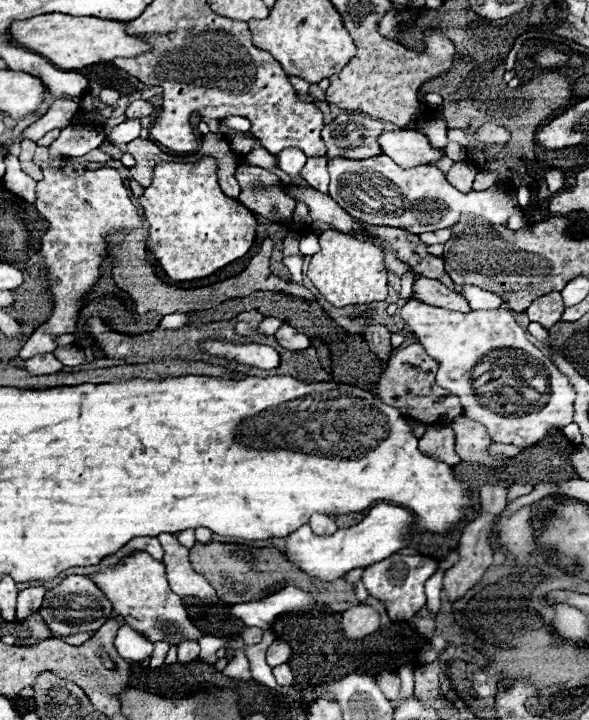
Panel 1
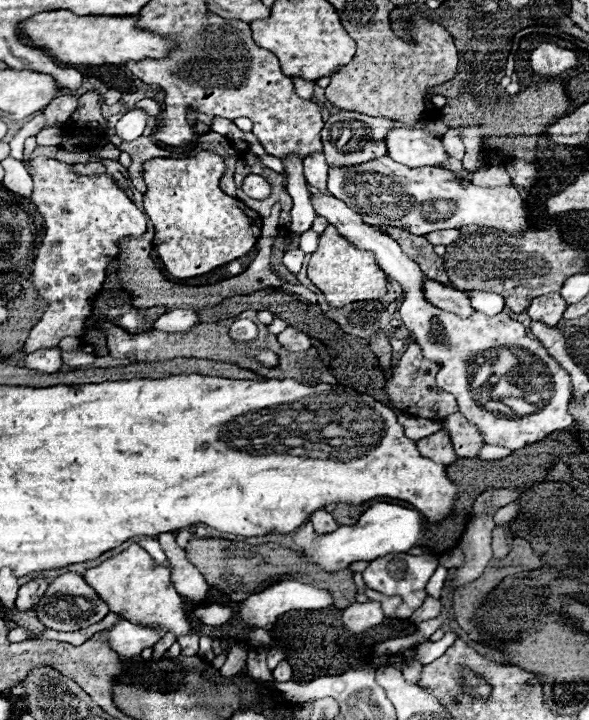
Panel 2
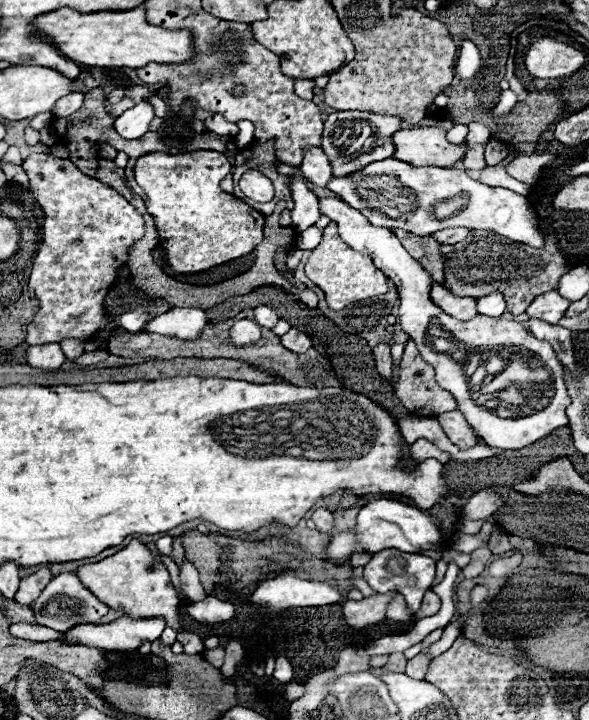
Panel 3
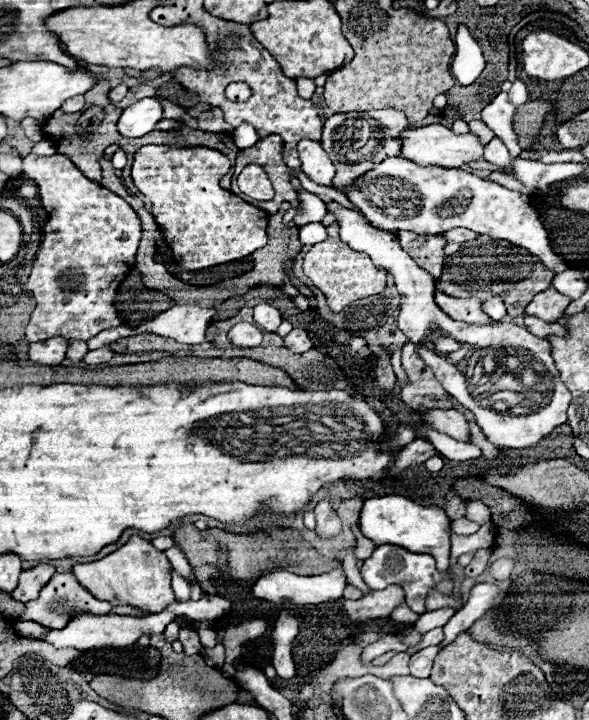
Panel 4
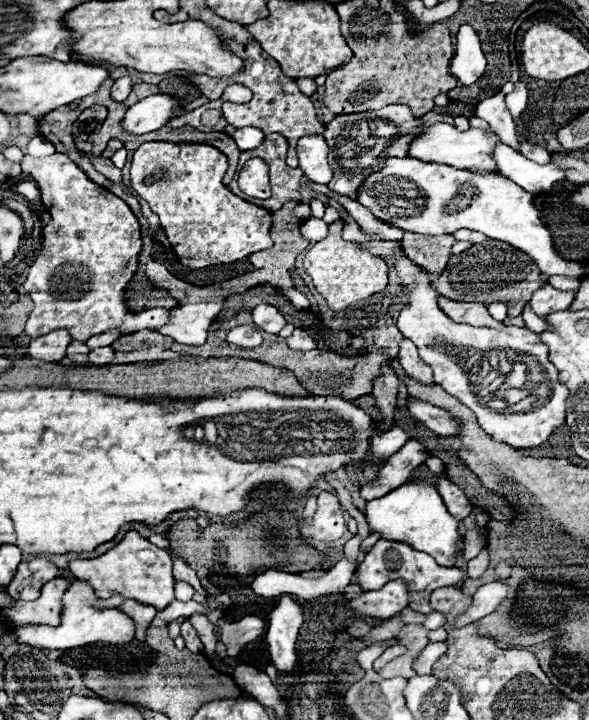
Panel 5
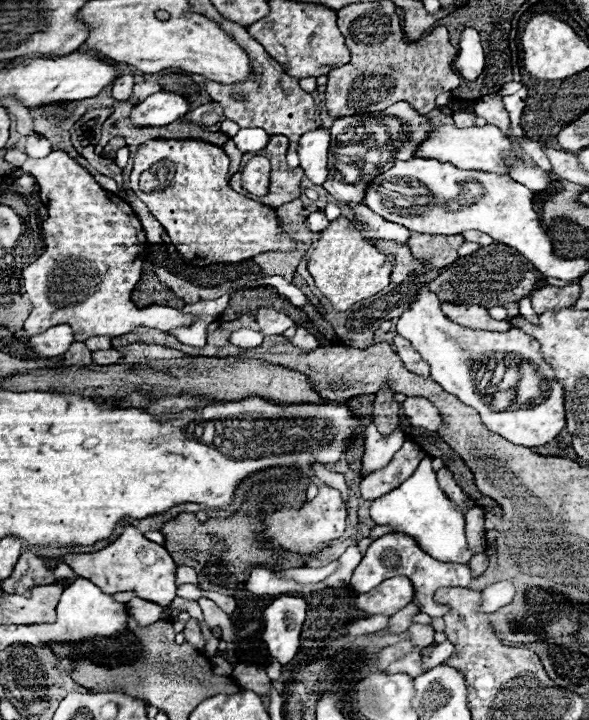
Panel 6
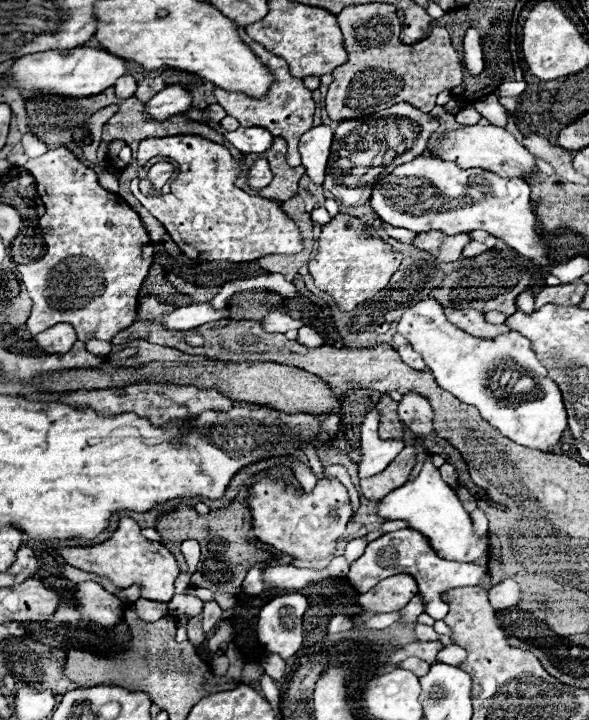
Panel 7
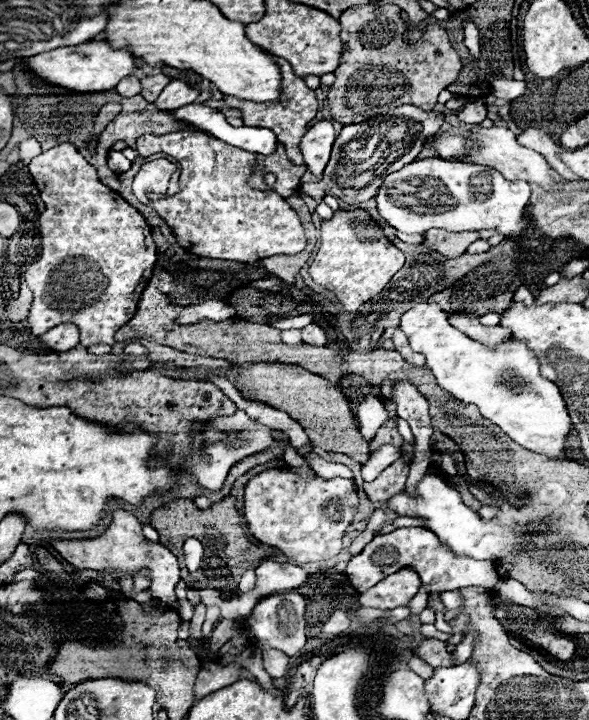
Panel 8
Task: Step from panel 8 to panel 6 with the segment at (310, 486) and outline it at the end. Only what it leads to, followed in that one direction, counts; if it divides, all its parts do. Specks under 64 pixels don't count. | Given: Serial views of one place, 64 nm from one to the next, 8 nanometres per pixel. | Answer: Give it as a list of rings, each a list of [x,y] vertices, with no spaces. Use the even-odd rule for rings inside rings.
[[[320,486],[318,496],[310,504],[304,504],[300,510],[274,510],[270,502],[262,502],[262,506],[264,506],[264,524],[266,524],[264,536],[274,546],[280,546],[292,552],[316,554],[332,540],[338,540],[346,530],[348,510],[344,508],[340,492],[330,486]]]

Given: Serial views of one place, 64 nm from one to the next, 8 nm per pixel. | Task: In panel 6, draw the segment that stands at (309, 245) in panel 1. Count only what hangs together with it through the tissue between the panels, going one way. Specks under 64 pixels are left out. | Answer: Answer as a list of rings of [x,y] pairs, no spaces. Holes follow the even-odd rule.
[[[312,212],[312,214],[308,216],[306,224],[308,224],[308,230],[310,230],[312,234],[318,234],[318,232],[322,232],[330,222],[328,222],[328,218],[324,216],[324,212]]]

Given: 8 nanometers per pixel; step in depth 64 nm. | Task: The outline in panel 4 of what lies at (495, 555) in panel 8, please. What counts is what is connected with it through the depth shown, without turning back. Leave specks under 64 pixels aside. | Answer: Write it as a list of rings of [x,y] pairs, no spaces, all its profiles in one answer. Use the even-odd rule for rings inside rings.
[[[400,494],[366,500],[360,510],[360,532],[364,538],[372,540],[374,546],[396,544],[408,552],[432,554],[440,572],[450,564],[450,522],[448,516],[432,502],[418,502]]]

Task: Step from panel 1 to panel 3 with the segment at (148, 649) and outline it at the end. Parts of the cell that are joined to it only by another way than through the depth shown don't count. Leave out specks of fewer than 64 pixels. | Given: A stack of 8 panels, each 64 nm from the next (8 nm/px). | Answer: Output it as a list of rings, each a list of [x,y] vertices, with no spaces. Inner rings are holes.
[[[122,616],[106,626],[80,624],[66,632],[64,644],[86,644],[92,648],[106,648],[118,652],[134,652],[142,642],[154,642],[160,638],[166,622],[162,618],[152,620],[132,620]]]

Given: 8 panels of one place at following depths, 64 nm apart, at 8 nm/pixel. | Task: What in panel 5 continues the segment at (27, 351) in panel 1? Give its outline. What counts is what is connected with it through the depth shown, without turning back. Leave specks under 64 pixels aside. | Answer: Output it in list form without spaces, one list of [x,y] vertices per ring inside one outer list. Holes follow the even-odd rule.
[[[52,154],[46,158],[34,158],[24,156],[22,160],[22,172],[28,172],[30,178],[36,180],[40,188],[42,202],[50,206],[52,222],[44,226],[44,242],[42,250],[36,258],[36,262],[28,270],[26,278],[26,292],[30,292],[34,300],[34,310],[26,322],[26,334],[34,340],[38,336],[46,336],[48,332],[54,332],[56,328],[68,330],[72,340],[86,342],[88,338],[106,332],[106,330],[122,330],[122,332],[136,332],[140,328],[160,328],[168,316],[170,310],[164,308],[152,308],[141,312],[130,312],[124,306],[124,288],[132,280],[136,268],[138,268],[138,254],[142,248],[140,240],[140,222],[130,210],[130,206],[108,192],[106,188],[94,184],[66,154]]]

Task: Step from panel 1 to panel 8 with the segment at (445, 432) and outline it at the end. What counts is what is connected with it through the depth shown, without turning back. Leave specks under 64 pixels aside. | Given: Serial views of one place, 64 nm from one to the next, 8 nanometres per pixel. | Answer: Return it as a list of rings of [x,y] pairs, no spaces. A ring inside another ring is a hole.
[[[402,454],[376,480],[364,482],[364,492],[368,494],[368,498],[372,502],[386,502],[394,494],[398,494],[400,488],[404,488],[404,484],[406,484],[410,462],[412,462],[412,456],[410,454]]]

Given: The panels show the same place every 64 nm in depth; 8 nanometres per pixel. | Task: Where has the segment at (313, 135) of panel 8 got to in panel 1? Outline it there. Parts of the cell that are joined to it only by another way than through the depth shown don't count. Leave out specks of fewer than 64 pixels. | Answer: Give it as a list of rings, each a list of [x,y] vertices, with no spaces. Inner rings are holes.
[[[308,158],[306,166],[300,170],[300,178],[302,178],[310,188],[326,194],[326,192],[328,192],[326,158]]]

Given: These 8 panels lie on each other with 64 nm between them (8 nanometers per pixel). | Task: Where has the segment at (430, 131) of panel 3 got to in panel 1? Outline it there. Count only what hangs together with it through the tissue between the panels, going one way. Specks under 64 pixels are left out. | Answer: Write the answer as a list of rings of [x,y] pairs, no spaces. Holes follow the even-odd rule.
[[[398,128],[392,132],[382,132],[378,144],[382,148],[382,154],[390,156],[402,168],[432,164],[442,158],[442,154],[434,150],[426,136],[420,134],[418,130]]]

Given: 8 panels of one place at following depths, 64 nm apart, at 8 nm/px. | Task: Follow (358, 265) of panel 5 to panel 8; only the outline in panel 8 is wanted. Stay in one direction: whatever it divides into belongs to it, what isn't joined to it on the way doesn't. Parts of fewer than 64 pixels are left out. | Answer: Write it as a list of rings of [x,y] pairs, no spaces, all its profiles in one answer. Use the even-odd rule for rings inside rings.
[[[338,210],[320,228],[320,248],[310,264],[310,276],[316,284],[336,294],[346,312],[356,312],[360,304],[372,300],[384,290],[390,278],[404,266],[404,254],[386,240],[382,228],[362,210]]]

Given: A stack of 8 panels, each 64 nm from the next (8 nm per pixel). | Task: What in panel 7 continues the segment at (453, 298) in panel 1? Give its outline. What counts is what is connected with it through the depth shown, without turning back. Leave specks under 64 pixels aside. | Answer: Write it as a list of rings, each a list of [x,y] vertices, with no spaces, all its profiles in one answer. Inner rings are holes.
[[[444,308],[448,320],[456,324],[458,328],[470,332],[472,336],[480,338],[494,338],[498,334],[506,334],[510,328],[506,324],[490,324],[484,318],[484,312],[480,310],[456,310],[456,308]]]

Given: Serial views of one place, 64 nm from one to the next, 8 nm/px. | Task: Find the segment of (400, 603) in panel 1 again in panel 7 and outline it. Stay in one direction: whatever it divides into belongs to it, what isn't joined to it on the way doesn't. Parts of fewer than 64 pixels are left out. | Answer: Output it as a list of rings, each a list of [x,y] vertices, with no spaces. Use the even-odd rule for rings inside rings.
[[[402,528],[390,534],[384,534],[380,538],[376,538],[374,542],[370,542],[366,546],[366,552],[362,554],[362,558],[358,558],[348,572],[348,582],[360,592],[368,592],[370,588],[374,588],[380,580],[388,578],[388,576],[396,576],[400,572],[408,572],[410,576],[414,576],[416,584],[418,584],[418,594],[424,600],[426,606],[426,614],[430,614],[434,620],[442,620],[446,616],[446,602],[440,600],[440,592],[450,590],[450,588],[462,588],[462,586],[478,586],[482,582],[488,582],[488,568],[486,566],[476,566],[474,562],[452,562],[452,560],[444,560],[438,558],[436,552],[430,548],[426,536],[422,536],[416,530],[410,528]]]

